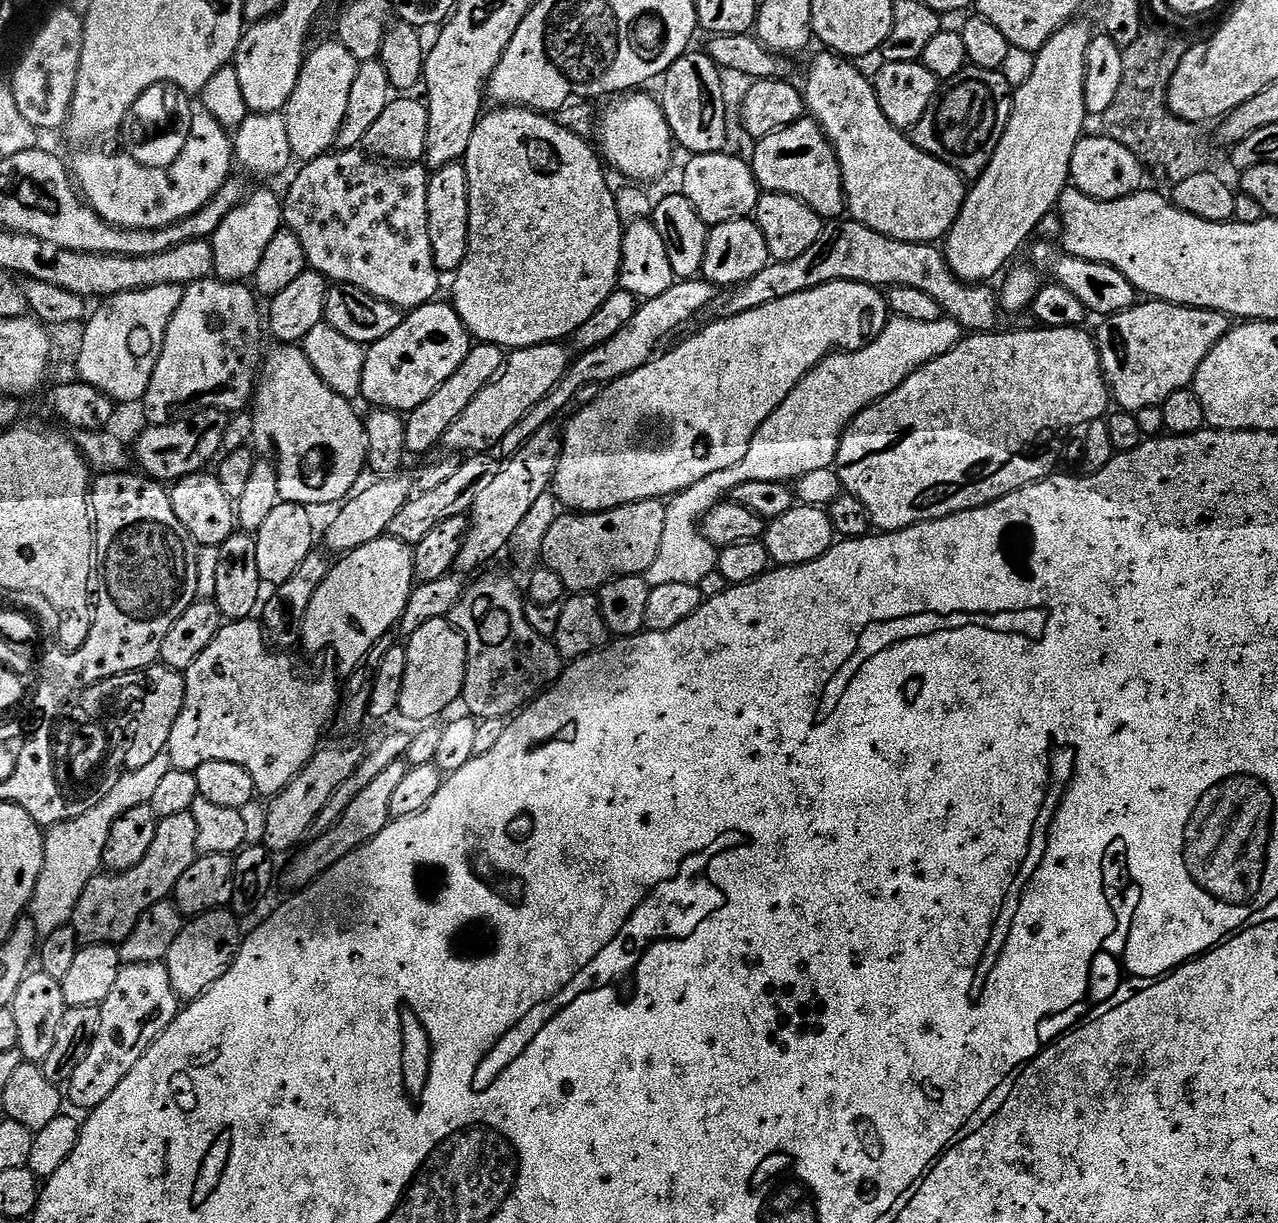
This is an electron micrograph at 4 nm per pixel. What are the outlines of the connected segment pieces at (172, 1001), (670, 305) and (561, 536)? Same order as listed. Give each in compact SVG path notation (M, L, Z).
M150 962L149 964L125 964L121 967L114 990L98 1005L100 1025L98 1034L78 1070L68 1079L66 1100L76 1108L91 1110L102 1106L110 1094L138 1066L138 1058L152 1048L152 1044L176 1021L176 1013L182 1004L174 986L170 982L170 970L167 963Z
M697 278L694 280L681 280L670 286L670 290L666 290L666 294L658 294L658 298L650 298L643 301L639 310L634 314L634 318L630 318L630 322L626 322L626 326L622 326L622 330L618 334L610 338L609 342L604 342L602 346L589 348L580 354L580 358L576 359L569 365L569 369L564 373L563 379L556 385L554 391L548 396L544 396L542 402L538 406L532 407L523 418L522 422L518 422L510 431L504 436L500 442L501 447L505 447L508 452L516 451L526 443L530 437L532 437L538 430L545 427L545 425L551 423L556 416L573 400L574 396L588 384L609 384L618 377L627 376L634 370L641 368L644 364L648 364L654 358L656 347L671 334L675 328L680 328L683 324L691 322L695 316L699 317L703 313L704 309L711 304L712 300L718 295L717 285L709 284L707 280L703 278Z
M643 500L633 504L623 504L605 512L557 515L554 526L550 526L550 531L546 533L540 551L543 563L550 570L554 570L558 578L562 578L564 587L569 593L592 594L619 576L644 576L648 573L650 566L654 566L654 558L658 558L658 549L662 546L662 534L665 531L665 501Z

